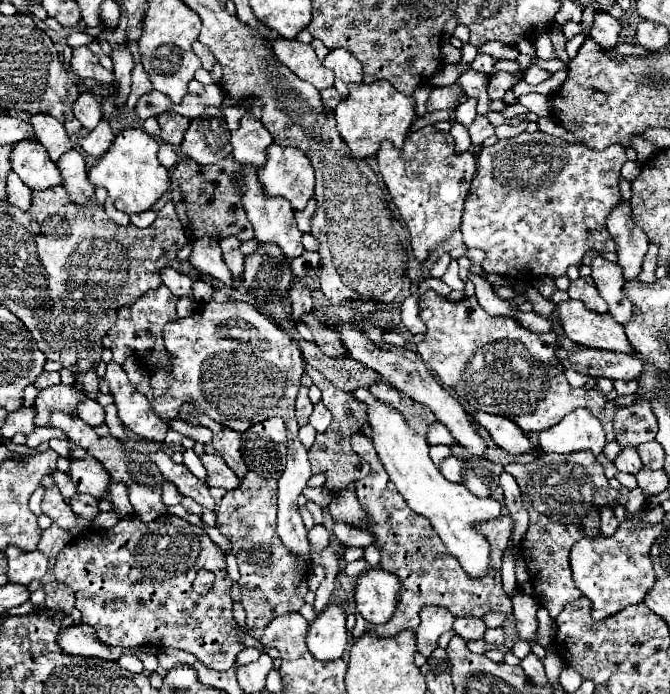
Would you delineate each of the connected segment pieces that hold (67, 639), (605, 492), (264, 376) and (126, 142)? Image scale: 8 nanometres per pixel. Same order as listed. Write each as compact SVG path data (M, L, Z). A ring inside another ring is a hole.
M87 625L63 629L63 633L59 635L59 647L63 647L63 653L69 655L99 657L107 661L119 661L119 657L124 654L124 649L119 649L119 646L103 645L95 637L95 629Z
M593 453L539 455L531 463L505 465L521 489L523 505L529 511L529 529L521 543L523 559L529 567L529 579L539 603L555 619L569 601L581 597L575 587L569 567L569 553L579 539L599 535L601 507L617 505L617 491L609 485L603 467L595 461ZM607 497L607 499L605 499Z
M215 290L211 299L185 319L167 323L163 329L163 347L171 359L171 369L159 369L151 375L153 409L163 421L179 419L185 403L209 415L223 427L243 433L251 425L269 419L283 417L287 425L287 469L279 483L279 515L277 533L301 563L311 561L307 529L297 513L297 497L311 479L311 467L307 449L297 437L295 397L299 391L299 379L303 375L303 357L297 343L277 327L267 315L255 309L251 303L233 301L225 293Z
M141 129L121 131L111 149L97 161L91 169L89 179L95 187L105 187L109 199L115 201L115 207L123 213L139 213L153 207L153 203L169 191L169 169L163 167L157 159L159 143Z

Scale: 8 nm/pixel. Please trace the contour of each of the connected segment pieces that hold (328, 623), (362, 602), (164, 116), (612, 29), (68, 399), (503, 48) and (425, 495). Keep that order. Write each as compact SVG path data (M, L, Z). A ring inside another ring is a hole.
M329 605L309 627L307 635L309 651L319 661L339 659L347 647L345 609L341 605Z
M383 569L365 571L355 585L357 611L367 623L387 623L395 611L399 595L399 579Z
M165 111L157 117L159 121L159 139L173 145L173 147L179 147L179 141L183 141L183 133L187 131L187 125L189 125L189 119L187 117L181 117L173 111Z
M595 11L593 25L589 29L589 37L593 41L597 41L603 49L611 49L611 47L615 47L615 43L619 39L619 31L621 31L621 23L615 17L611 17L605 11L599 11L599 13Z
M53 385L47 389L41 389L35 407L39 407L39 417L35 419L35 423L39 427L47 427L47 413L51 413L51 409L59 409L65 413L75 415L75 405L77 401L81 401L83 393L79 393L75 387L71 385Z
M485 41L481 47L479 47L479 51L481 53L487 53L487 55L491 55L493 59L517 59L517 55L519 55L519 49L515 47L515 45L505 45L505 43L501 43L501 41Z
M361 387L355 393L355 399L365 403L369 415L371 415L371 439L375 445L375 451L389 475L389 479L395 483L397 491L403 495L407 505L427 517L445 543L447 551L451 551L461 567L471 575L471 577L481 577L487 567L489 567L489 545L485 537L479 537L475 531L477 521L489 521L499 517L501 505L493 497L479 499L467 491L463 483L451 483L447 481L435 467L435 463L429 457L429 445L423 435L417 435L403 419L403 415L391 407L389 403L383 403L375 399L375 395Z

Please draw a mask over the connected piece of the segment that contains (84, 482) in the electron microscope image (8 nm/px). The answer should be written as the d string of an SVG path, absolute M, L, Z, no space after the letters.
M93 457L71 459L71 467L67 475L79 493L89 493L95 499L105 497L107 485L111 483L103 465L99 465L99 461L95 461Z

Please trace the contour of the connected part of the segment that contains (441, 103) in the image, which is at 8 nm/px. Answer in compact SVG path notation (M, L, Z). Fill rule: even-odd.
M457 83L447 87L435 87L427 99L427 111L439 111L439 109L455 111L461 95L463 95L463 89Z

